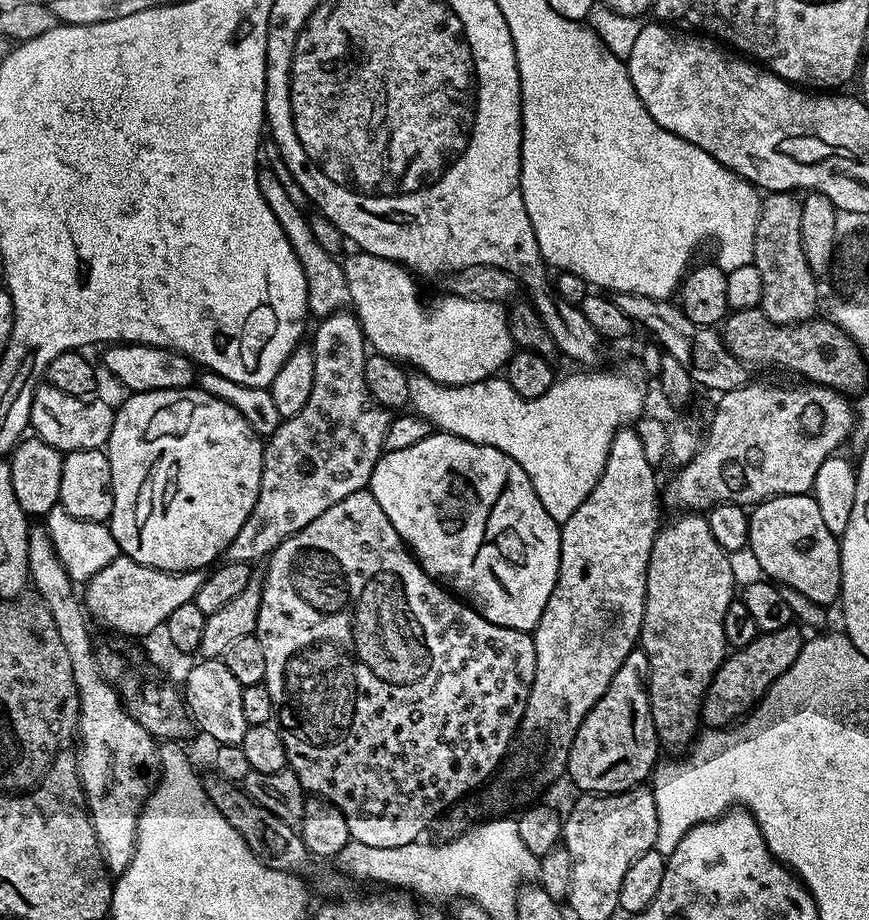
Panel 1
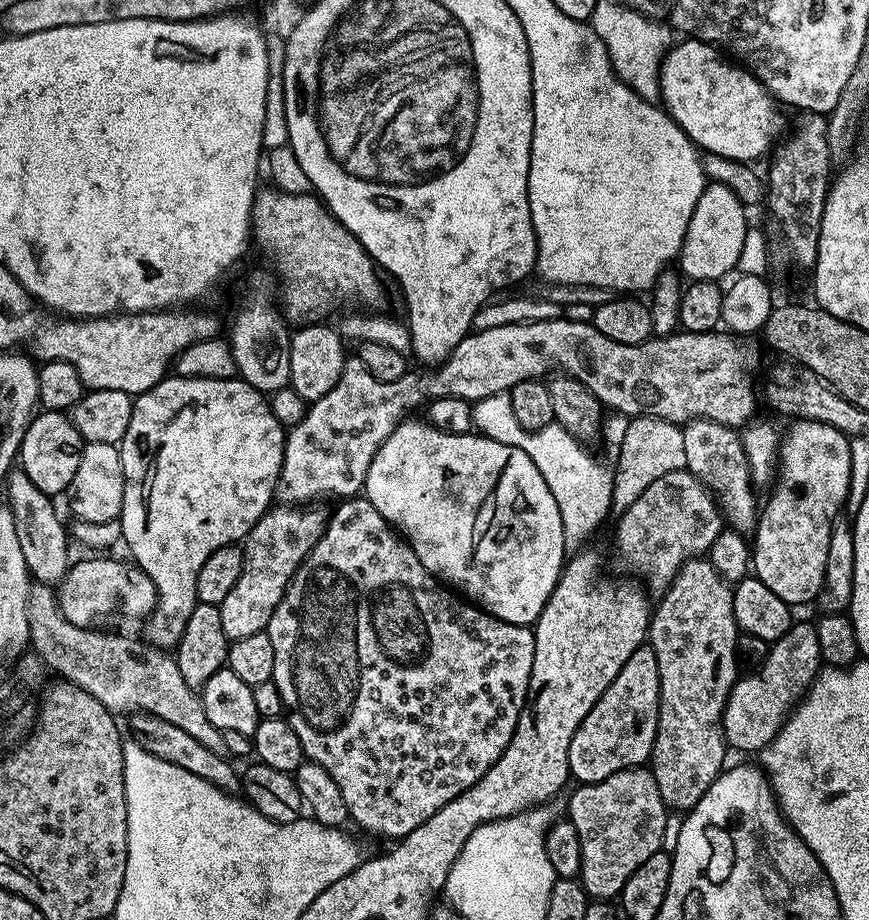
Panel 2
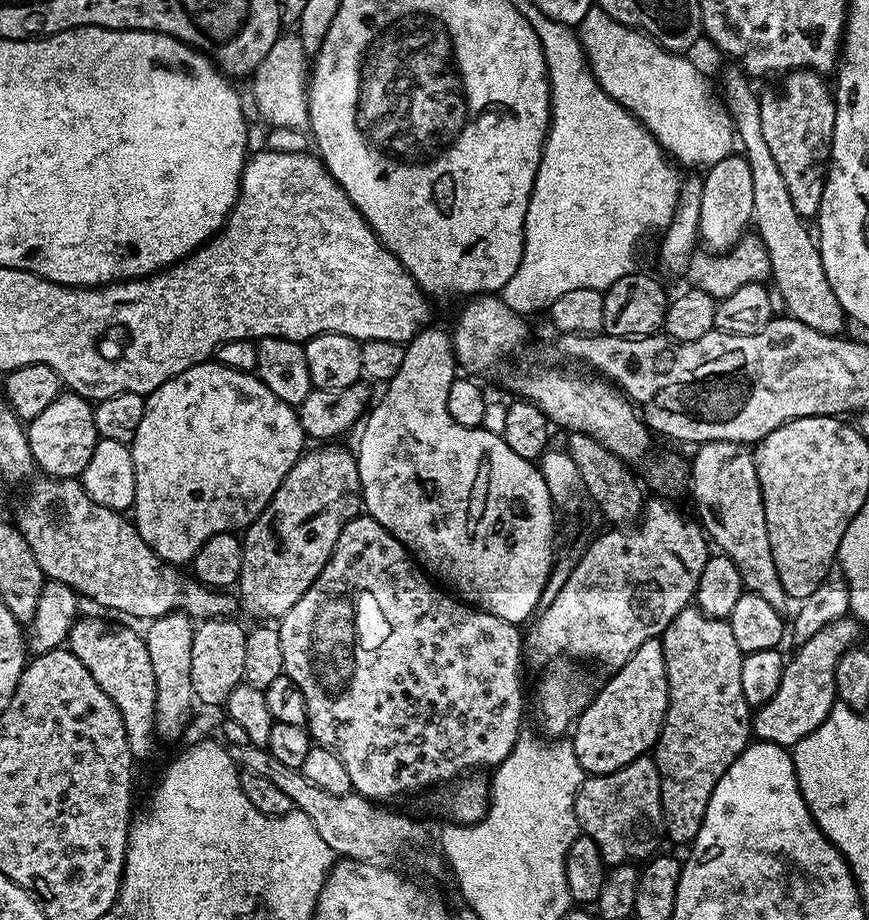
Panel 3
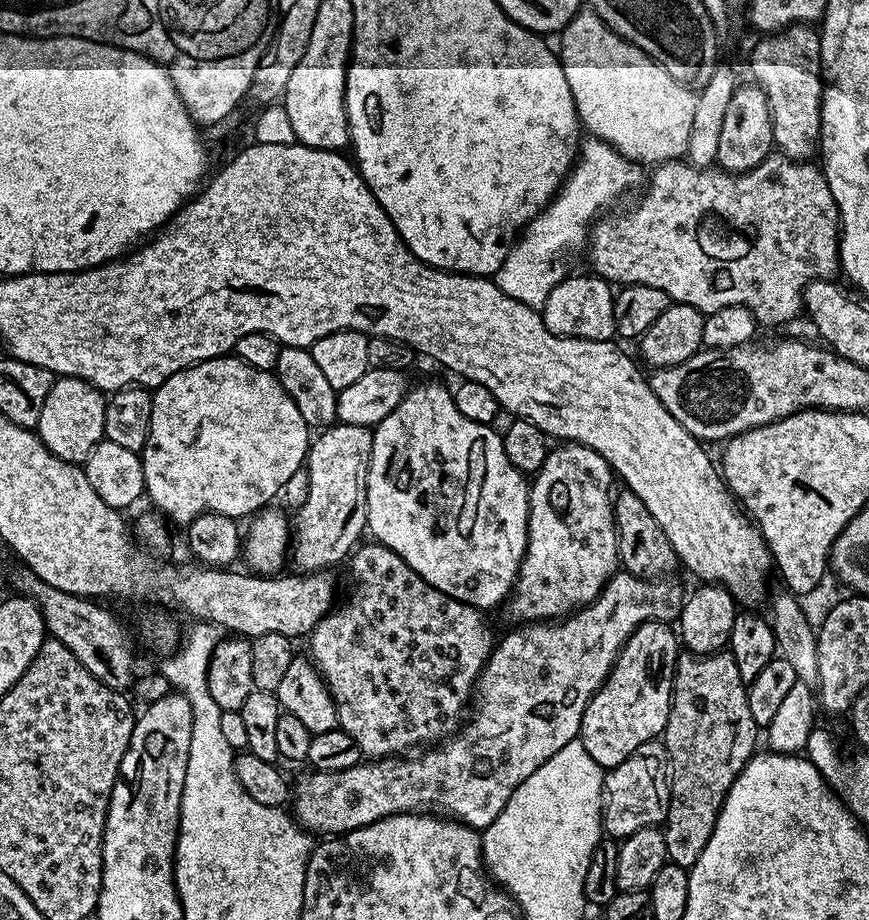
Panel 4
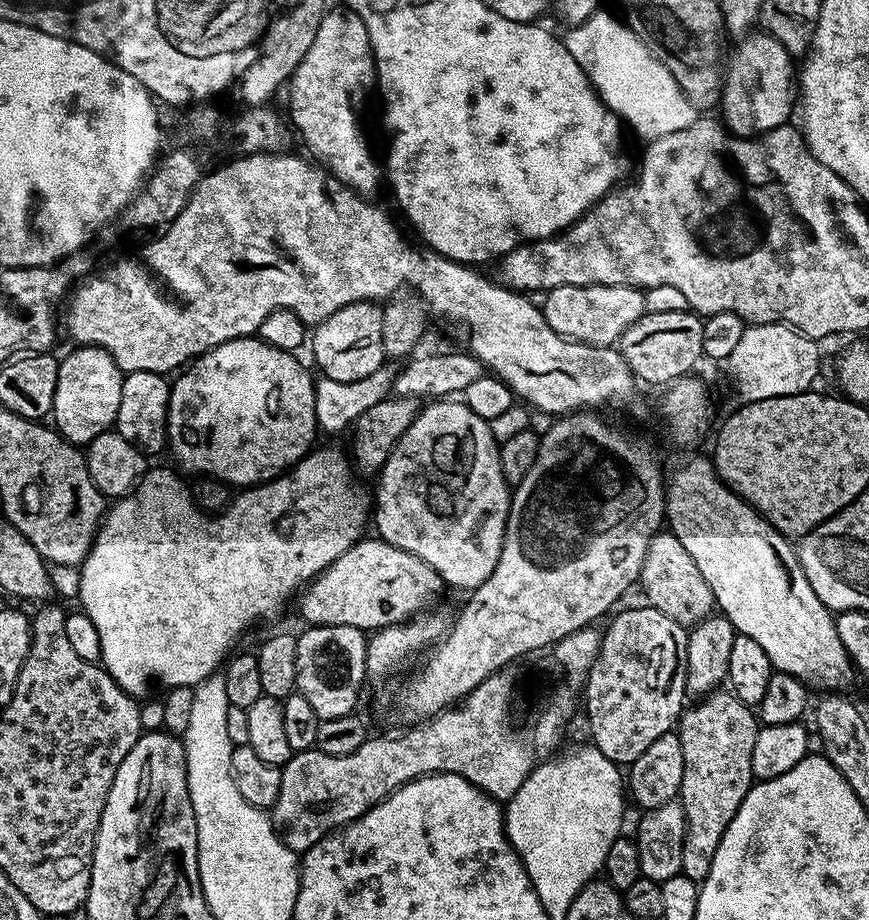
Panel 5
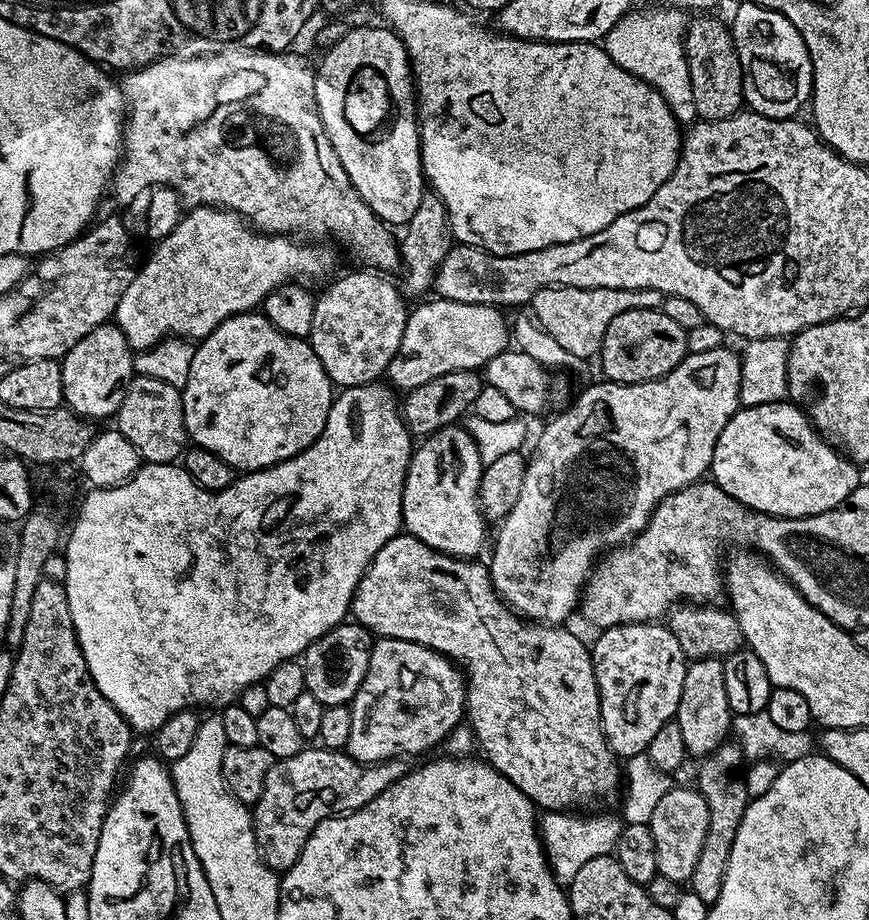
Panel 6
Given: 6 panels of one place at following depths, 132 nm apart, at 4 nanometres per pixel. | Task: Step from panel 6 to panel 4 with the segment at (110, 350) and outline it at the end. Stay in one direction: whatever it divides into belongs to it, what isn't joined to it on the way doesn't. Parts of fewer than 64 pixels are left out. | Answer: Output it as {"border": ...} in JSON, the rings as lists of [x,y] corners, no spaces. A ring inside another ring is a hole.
{"border":[[[61,376],[50,386],[46,402],[42,406],[42,418],[38,418],[35,431],[40,440],[58,458],[71,464],[83,465],[90,458],[94,446],[104,439],[106,422],[106,396],[100,389],[73,376]]]}

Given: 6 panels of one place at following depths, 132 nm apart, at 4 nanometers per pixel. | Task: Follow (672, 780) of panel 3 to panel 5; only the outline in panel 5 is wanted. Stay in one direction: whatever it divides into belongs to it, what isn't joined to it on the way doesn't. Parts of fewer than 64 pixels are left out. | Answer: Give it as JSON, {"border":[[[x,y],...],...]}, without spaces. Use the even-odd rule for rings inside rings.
{"border":[[[713,690],[693,704],[693,708],[685,707],[678,721],[684,763],[678,802],[686,818],[680,870],[686,878],[702,882],[710,874],[714,850],[718,850],[726,826],[730,826],[738,806],[742,806],[742,798],[754,783],[751,754],[758,716],[728,690]]]}

